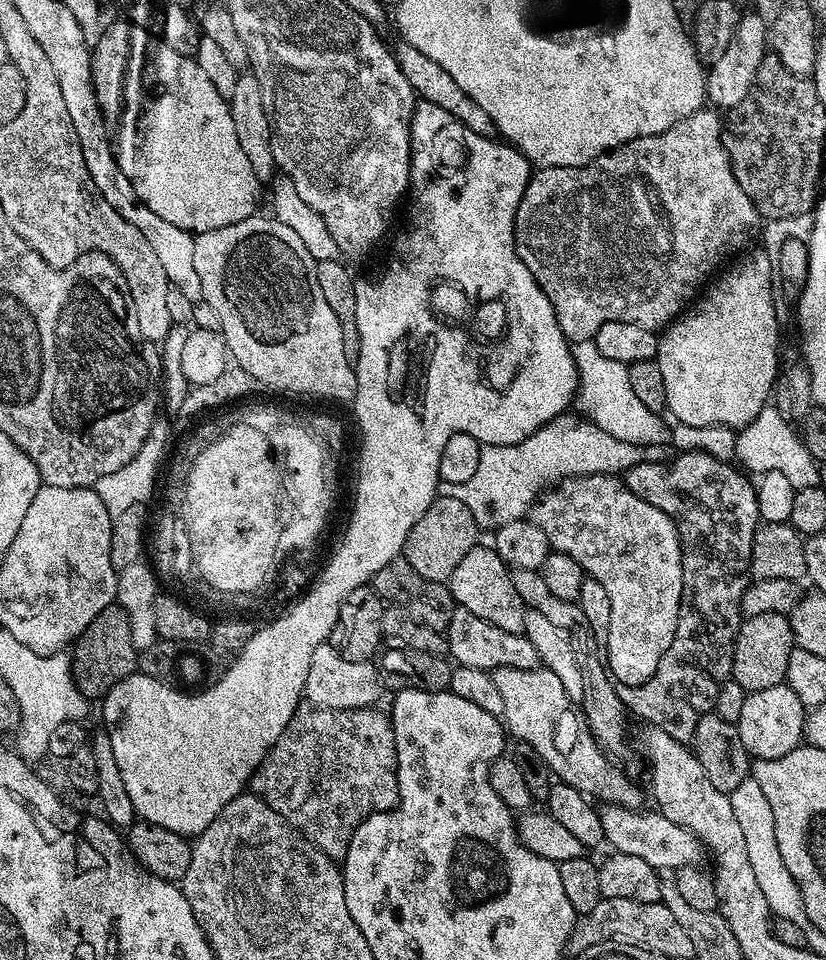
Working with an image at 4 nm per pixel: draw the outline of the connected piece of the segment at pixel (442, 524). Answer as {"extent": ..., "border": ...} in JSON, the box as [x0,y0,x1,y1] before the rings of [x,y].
{"extent":[402,494,478,582],"border":[[[451,494],[437,495],[426,514],[414,522],[414,530],[410,530],[402,554],[422,578],[447,582],[454,574],[454,566],[458,566],[458,562],[462,562],[462,558],[466,558],[466,554],[477,547],[476,528],[478,529],[478,521],[474,514],[470,514],[470,510],[466,510],[458,498]]]}

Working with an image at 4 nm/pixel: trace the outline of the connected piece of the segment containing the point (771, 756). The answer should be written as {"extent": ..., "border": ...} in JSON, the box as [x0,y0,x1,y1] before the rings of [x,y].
{"extent":[735,683,806,760],"border":[[[782,683],[770,686],[770,690],[747,693],[742,702],[742,714],[737,718],[735,726],[749,757],[756,760],[777,760],[790,754],[790,750],[801,747],[804,715],[806,709],[798,699],[798,694],[794,694],[787,683]]]}

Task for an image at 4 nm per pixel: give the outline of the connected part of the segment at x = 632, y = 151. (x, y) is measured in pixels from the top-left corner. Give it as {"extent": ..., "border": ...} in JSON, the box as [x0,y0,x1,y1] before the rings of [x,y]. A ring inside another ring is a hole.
{"extent":[514,110,762,342],"border":[[[701,110],[690,118],[679,120],[657,136],[633,136],[630,142],[617,144],[609,152],[600,153],[597,160],[591,160],[589,164],[583,164],[580,168],[540,168],[533,171],[531,178],[528,179],[526,194],[522,194],[522,202],[518,202],[514,226],[516,249],[518,258],[522,258],[526,270],[534,274],[540,289],[546,294],[546,298],[550,298],[554,314],[558,318],[558,326],[569,342],[595,338],[598,330],[606,326],[606,322],[630,322],[653,330],[667,328],[697,299],[701,289],[721,271],[722,266],[727,265],[733,257],[749,247],[747,244],[756,232],[756,223],[761,223],[762,217],[756,211],[754,202],[748,197],[746,190],[738,186],[738,178],[734,178],[732,163],[722,142],[722,120],[719,115],[715,115],[715,111]]]}

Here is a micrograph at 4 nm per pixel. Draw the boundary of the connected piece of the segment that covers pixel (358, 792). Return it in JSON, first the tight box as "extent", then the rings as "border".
{"extent":[254,706,398,858],"border":[[[301,706],[258,769],[260,785],[254,788],[255,795],[266,801],[270,810],[277,812],[285,824],[295,828],[317,850],[333,858],[343,858],[354,830],[367,816],[373,812],[389,811],[398,799],[392,721],[378,709],[373,706],[335,712],[329,708]]]}

